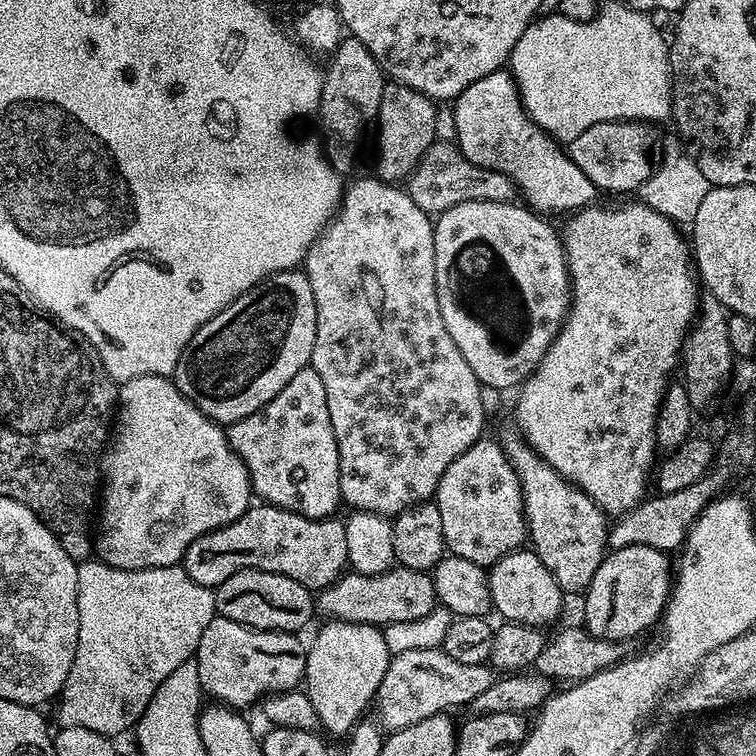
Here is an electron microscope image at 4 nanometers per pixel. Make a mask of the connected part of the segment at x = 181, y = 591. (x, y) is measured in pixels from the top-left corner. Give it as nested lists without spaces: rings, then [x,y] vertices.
[[[89,558],[77,563],[78,570],[78,650],[70,662],[64,690],[58,697],[60,709],[56,712],[60,728],[82,726],[109,738],[120,732],[135,729],[146,710],[154,690],[182,662],[193,659],[198,641],[206,626],[218,615],[216,593],[202,586],[184,572],[183,567],[143,568],[122,570],[104,564],[99,558]]]

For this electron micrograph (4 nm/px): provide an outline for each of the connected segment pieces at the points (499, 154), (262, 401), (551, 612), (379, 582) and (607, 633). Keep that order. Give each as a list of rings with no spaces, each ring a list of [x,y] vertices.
[[[511,71],[491,72],[486,78],[478,78],[478,82],[470,82],[451,108],[452,124],[456,127],[454,140],[460,153],[474,162],[474,166],[506,174],[516,185],[517,193],[525,196],[533,209],[571,214],[597,199],[597,188],[578,170],[571,155],[565,149],[563,152],[558,141],[528,117]]]
[[[299,267],[276,272],[214,314],[190,338],[174,373],[178,390],[216,424],[238,422],[266,406],[298,370],[311,365],[317,330],[310,278]]]
[[[517,550],[506,554],[497,564],[487,569],[487,573],[492,606],[495,615],[501,616],[501,621],[543,629],[544,624],[552,624],[559,618],[566,593],[558,586],[554,574],[550,574],[546,566],[542,566],[535,552]]]
[[[393,566],[387,572],[367,576],[349,571],[335,584],[323,589],[315,597],[315,607],[328,620],[345,620],[359,624],[405,624],[414,622],[437,607],[436,591],[431,575],[418,570]]]
[[[632,545],[613,548],[605,555],[602,566],[594,573],[587,592],[583,593],[583,627],[594,638],[629,642],[647,628],[661,623],[668,598],[672,595],[674,564],[669,553],[652,546]]]

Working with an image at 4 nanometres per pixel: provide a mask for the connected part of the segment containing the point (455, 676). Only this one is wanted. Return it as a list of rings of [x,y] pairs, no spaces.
[[[440,648],[402,650],[388,661],[386,678],[382,678],[380,689],[376,692],[374,712],[376,708],[375,715],[381,729],[391,734],[406,726],[414,726],[414,722],[422,722],[422,718],[452,710],[448,708],[468,706],[478,694],[490,689],[497,679],[497,673],[488,664],[466,666],[466,662],[454,662],[454,658]]]

